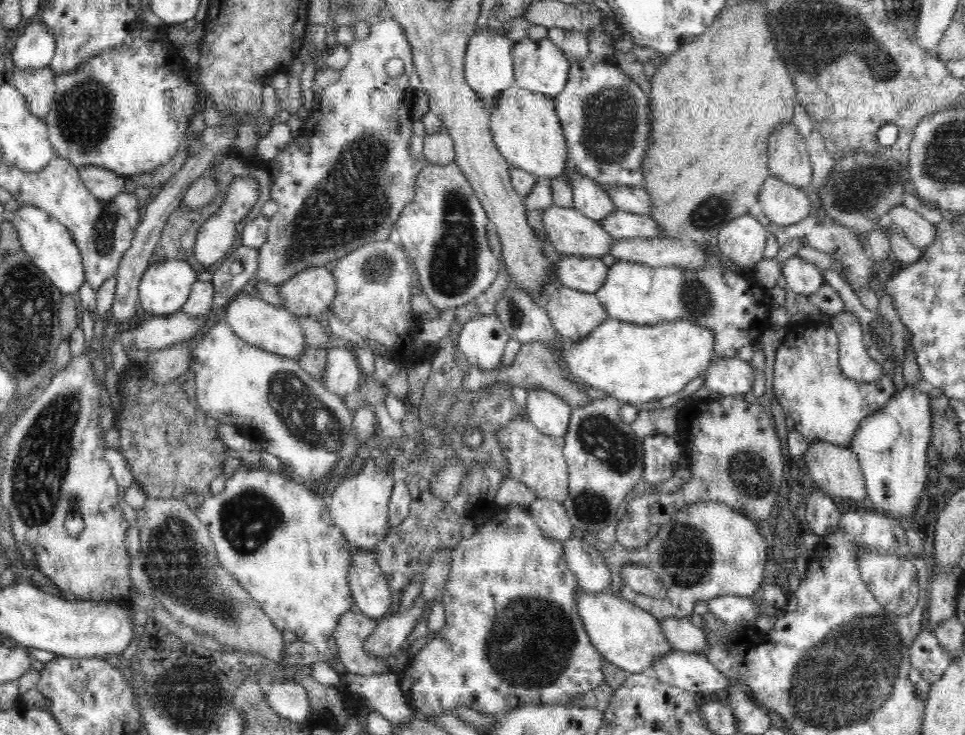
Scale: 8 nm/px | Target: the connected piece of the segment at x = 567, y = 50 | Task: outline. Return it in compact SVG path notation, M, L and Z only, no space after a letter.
M558 27L549 28L546 33L546 38L561 48L571 63L577 63L589 56L589 39L586 34Z

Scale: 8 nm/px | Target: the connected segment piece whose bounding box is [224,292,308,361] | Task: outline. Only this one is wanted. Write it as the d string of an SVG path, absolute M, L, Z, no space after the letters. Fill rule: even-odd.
M238 293L225 308L224 322L248 344L262 350L298 360L308 346L304 344L304 331L297 322L297 316L288 312L284 307L274 307L257 296Z

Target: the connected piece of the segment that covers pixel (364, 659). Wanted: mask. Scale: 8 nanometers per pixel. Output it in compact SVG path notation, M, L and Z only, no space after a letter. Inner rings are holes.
M355 608L342 614L338 626L334 628L334 639L345 672L368 676L391 671L393 656L376 659L364 651L366 638L374 632L377 624L377 619L366 616Z

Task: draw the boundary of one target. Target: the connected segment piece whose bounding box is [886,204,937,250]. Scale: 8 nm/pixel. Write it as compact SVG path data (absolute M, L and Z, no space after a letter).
M903 204L890 208L886 219L892 222L914 247L922 250L933 244L937 238L937 225L928 222L915 210L910 210Z

